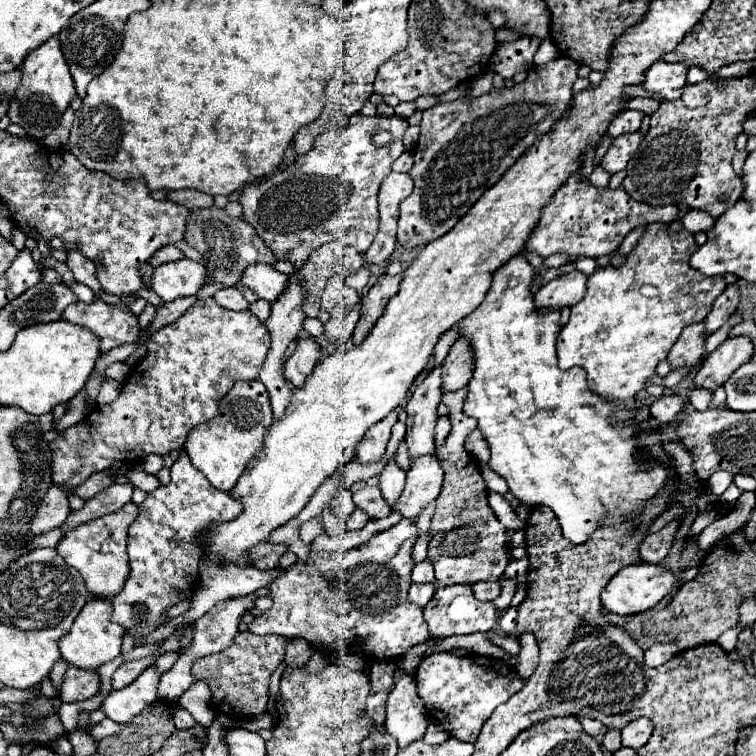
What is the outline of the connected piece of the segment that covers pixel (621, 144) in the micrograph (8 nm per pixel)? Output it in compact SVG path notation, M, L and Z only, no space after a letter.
M631 132L631 134L621 134L617 138L613 138L607 154L603 156L601 160L601 166L605 172L609 174L615 174L615 172L621 172L625 170L627 162L633 158L635 150L639 148L643 140L643 134L641 132Z

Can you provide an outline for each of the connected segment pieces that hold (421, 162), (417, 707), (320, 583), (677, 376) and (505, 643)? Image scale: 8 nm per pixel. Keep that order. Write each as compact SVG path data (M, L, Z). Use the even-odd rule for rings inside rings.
M559 56L543 66L535 66L535 70L529 72L527 80L515 84L513 88L491 88L487 94L481 94L477 98L439 102L437 106L423 110L421 138L417 142L417 148L413 148L415 164L409 172L415 188L401 202L397 240L403 248L421 248L445 236L445 232L449 232L457 224L457 220L461 220L469 212L469 208L485 194L485 190L489 190L505 174L505 170L511 168L527 148L533 146L535 140L551 130L551 126L571 104L577 68L577 62L569 60L567 56Z
M401 676L387 700L385 730L397 738L399 748L407 748L411 742L425 736L429 722L429 712L425 712L425 704L417 696L415 678Z
M401 520L355 550L309 552L307 564L293 564L267 586L273 606L249 624L249 632L305 638L315 646L361 652L377 660L403 656L411 646L429 638L423 610L407 600L415 540L415 522Z
M677 368L677 370L671 370L665 378L659 378L659 376L655 374L655 376L649 380L649 384L661 384L661 386L665 386L665 388L675 388L687 374L689 374L687 368Z
M491 632L487 634L487 640L499 648L503 648L507 654L511 656L517 656L519 650L521 650L521 644L519 644L519 638L513 636L513 634L505 634L505 632Z

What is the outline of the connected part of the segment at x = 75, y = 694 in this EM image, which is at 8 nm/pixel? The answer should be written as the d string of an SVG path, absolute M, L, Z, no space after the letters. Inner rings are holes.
M69 668L61 686L61 702L79 702L99 694L101 682L97 672L81 672L81 668Z

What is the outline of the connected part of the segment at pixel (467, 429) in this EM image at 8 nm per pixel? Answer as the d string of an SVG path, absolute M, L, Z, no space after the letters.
M463 410L451 412L449 418L453 430L445 446L435 448L435 454L439 456L445 470L445 480L437 498L435 518L431 522L431 530L435 532L435 536L429 542L427 558L435 566L435 578L439 586L499 580L499 576L505 572L505 566L509 564L505 528L487 502L487 486L481 478L479 462L463 448L465 438L477 428L477 420L465 416Z

